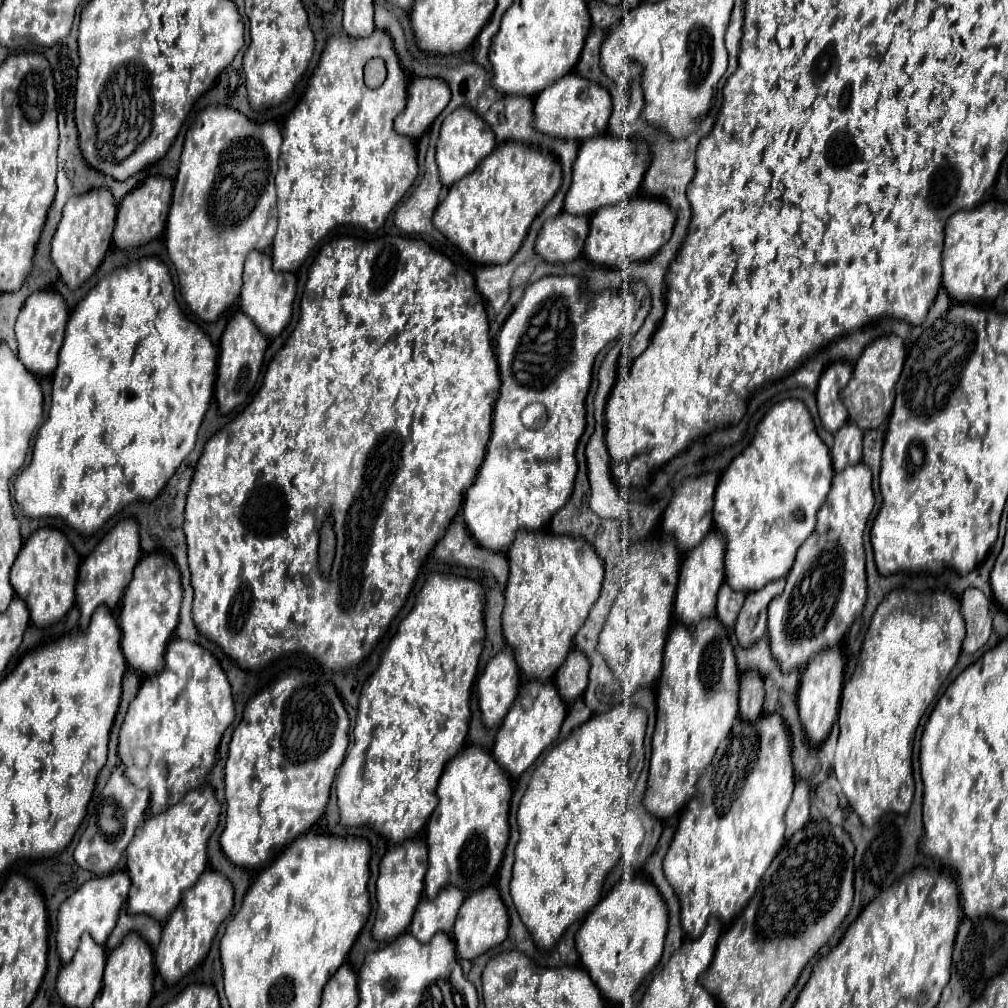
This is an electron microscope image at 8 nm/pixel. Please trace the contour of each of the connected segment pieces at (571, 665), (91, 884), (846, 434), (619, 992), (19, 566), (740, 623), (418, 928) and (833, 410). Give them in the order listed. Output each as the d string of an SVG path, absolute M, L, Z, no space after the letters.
M572 648L568 652L564 664L558 668L558 672L554 676L554 684L566 702L572 702L582 696L582 692L586 690L586 684L588 684L588 670L590 670L590 664L588 664L586 656L582 656L582 652L578 652L578 648Z
M112 872L102 878L88 880L82 884L62 906L58 912L58 954L62 962L70 962L74 952L78 950L78 940L84 932L88 932L98 944L104 944L110 936L112 928L116 926L120 908L126 902L126 896L130 892L130 876L126 872Z
M846 422L834 434L832 462L834 462L836 472L842 472L844 468L854 466L862 460L862 436L864 432L854 422Z
M624 876L586 916L576 934L576 948L600 992L610 1000L630 1002L638 984L660 962L666 932L668 906L658 888L646 878Z
M40 528L26 540L22 552L12 566L10 584L30 608L30 618L34 626L46 628L48 624L58 622L72 608L78 566L80 556L58 528Z
M784 578L774 580L774 582L766 584L762 590L750 592L746 596L744 606L736 620L736 638L738 638L740 646L748 648L766 634L768 604L770 604L770 600L774 600L774 596L778 596L778 592L782 592L782 588L784 588Z
M442 888L434 900L422 896L422 904L418 904L412 920L412 934L420 942L428 942L436 932L450 932L454 920L458 916L458 908L462 906L464 892L460 888Z
M834 362L820 376L820 384L816 390L818 412L824 428L832 434L848 420L848 412L840 398L840 392L846 388L850 376L852 376L852 366L848 362Z

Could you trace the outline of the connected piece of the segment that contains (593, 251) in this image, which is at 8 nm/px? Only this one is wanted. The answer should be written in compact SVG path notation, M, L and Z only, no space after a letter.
M632 198L620 204L600 208L590 220L590 234L584 244L584 254L596 262L610 266L618 260L648 260L670 240L674 228L674 210L662 200Z

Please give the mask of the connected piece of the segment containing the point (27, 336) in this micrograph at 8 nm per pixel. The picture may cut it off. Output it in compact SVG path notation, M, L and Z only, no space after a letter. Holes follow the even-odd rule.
M40 290L28 296L20 316L16 320L16 340L18 340L18 358L22 364L36 376L50 376L58 362L58 348L62 348L62 336L68 320L68 306L60 292ZM58 332L58 338L54 338Z

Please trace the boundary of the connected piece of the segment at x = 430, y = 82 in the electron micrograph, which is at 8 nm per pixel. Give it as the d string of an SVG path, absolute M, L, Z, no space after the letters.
M414 78L408 86L408 102L394 130L418 140L450 102L450 88L442 78Z

